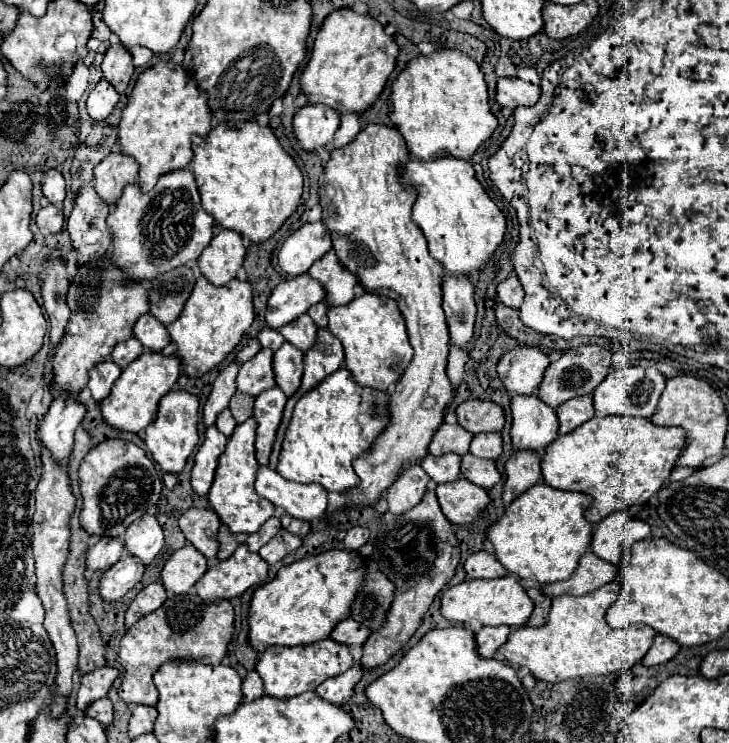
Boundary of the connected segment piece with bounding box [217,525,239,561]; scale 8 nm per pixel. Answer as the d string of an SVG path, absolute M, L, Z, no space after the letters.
M225 525L221 527L221 531L219 531L219 535L217 535L217 541L219 541L219 553L217 553L217 559L219 559L219 561L231 557L231 553L233 553L235 547L239 545L239 543L235 541L235 535L231 535Z

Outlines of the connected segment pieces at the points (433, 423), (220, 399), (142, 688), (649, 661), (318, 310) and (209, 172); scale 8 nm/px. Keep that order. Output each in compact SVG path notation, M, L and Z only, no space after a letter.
M367 125L365 129L359 131L359 135L355 137L355 141L351 141L351 143L349 143L347 147L343 147L343 149L337 149L337 151L331 153L331 161L329 161L327 167L325 167L325 181L323 181L323 187L321 187L321 191L319 191L319 195L321 195L321 207L323 207L323 221L325 221L325 225L327 225L329 233L331 233L333 249L335 249L337 257L341 259L341 263L343 263L347 269L351 269L351 273L355 273L355 275L359 277L359 283L365 287L365 291L377 293L377 295L383 295L383 297L389 297L389 299L393 299L395 303L399 303L399 311L401 311L401 315L403 315L403 319L405 319L405 323L407 323L409 343L411 343L411 347L415 349L415 355L413 355L413 359L411 359L407 371L405 371L403 377L397 381L397 385L389 389L389 425L387 425L387 427L383 429L383 433L373 441L371 449L353 461L353 469L355 469L355 473L359 475L359 485L355 485L353 489L347 489L347 491L345 491L345 509L351 509L351 507L371 507L371 505L375 505L375 503L379 501L379 497L383 495L383 491L399 477L399 473L405 469L407 463L421 461L421 459L427 455L427 447L429 447L429 443L431 443L435 431L437 431L439 425L443 423L445 409L447 409L447 405L453 401L455 391L457 391L457 387L449 381L447 371L445 371L445 367L447 367L447 353L449 353L449 329L447 329L447 323L445 323L443 307L441 307L443 267L439 265L439 261L435 261L435 259L429 255L427 239L423 237L423 233L419 231L419 227L411 221L411 207L413 207L413 203L415 203L415 189L403 189L403 187L399 185L399 181L397 181L397 179L399 179L399 167L407 161L407 157L409 157L409 153L407 153L405 141L403 141L403 137L401 137L401 133L399 133L397 129L385 127L385 125Z
M231 361L219 373L219 377L215 379L213 389L211 389L211 395L209 395L209 399L207 399L205 407L203 407L203 423L205 423L205 427L209 427L209 425L215 423L217 415L229 405L229 399L237 391L237 383L235 383L237 371L239 371L239 363L237 361Z
M195 593L175 595L167 599L157 611L141 617L133 627L127 629L119 643L117 661L123 665L123 683L119 697L131 703L143 703L155 707L159 697L153 685L153 673L159 665L173 659L201 661L207 665L219 665L227 655L227 647L233 635L233 607L229 601L201 601Z
M657 635L651 649L647 651L647 655L643 657L643 665L651 667L651 665L661 665L669 659L673 659L679 651L679 645L671 639L671 637L665 637L665 635Z
M317 303L317 305L313 305L307 313L309 313L309 317L315 321L315 325L317 327L321 327L321 329L325 329L327 327L327 311L329 311L329 307L327 307L327 303Z
M249 121L247 125L237 125L229 129L225 125L217 125L211 129L209 137L195 137L191 171L201 195L203 209L215 219L215 225L223 229L237 231L241 237L247 237L251 243L263 243L285 223L285 219L299 207L303 193L303 175L295 161L283 151L271 127L259 127L257 121Z

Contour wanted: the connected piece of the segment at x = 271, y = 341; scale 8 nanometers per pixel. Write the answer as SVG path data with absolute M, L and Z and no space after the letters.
M265 327L261 333L259 333L259 341L261 341L261 347L269 347L273 351L277 351L281 345L283 345L283 335L277 331L277 329L269 329Z

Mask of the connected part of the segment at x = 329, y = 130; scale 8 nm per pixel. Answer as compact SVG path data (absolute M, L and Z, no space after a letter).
M305 105L293 117L293 133L301 149L309 153L317 153L319 147L325 147L337 127L339 127L339 113L327 109L327 105Z

